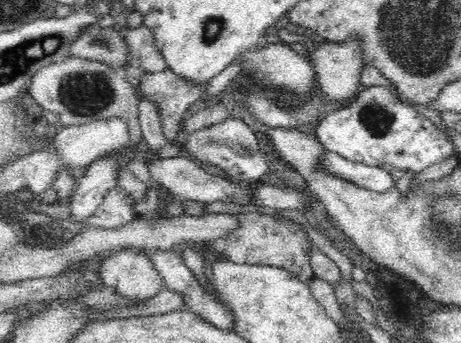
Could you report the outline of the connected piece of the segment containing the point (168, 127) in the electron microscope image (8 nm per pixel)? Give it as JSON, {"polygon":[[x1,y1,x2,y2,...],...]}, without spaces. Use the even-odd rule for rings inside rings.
{"polygon":[[169,67,161,72,146,73,141,77,140,91,143,94,143,99,147,97,149,101,155,101,157,103,157,109,159,109,159,115,163,119,163,135,167,139,167,143,175,143,182,136,183,133,183,116,187,112,187,108,195,102,201,101,205,92,207,92,207,83,193,83,193,81,187,81,183,77,177,75,177,73,171,71]]}

